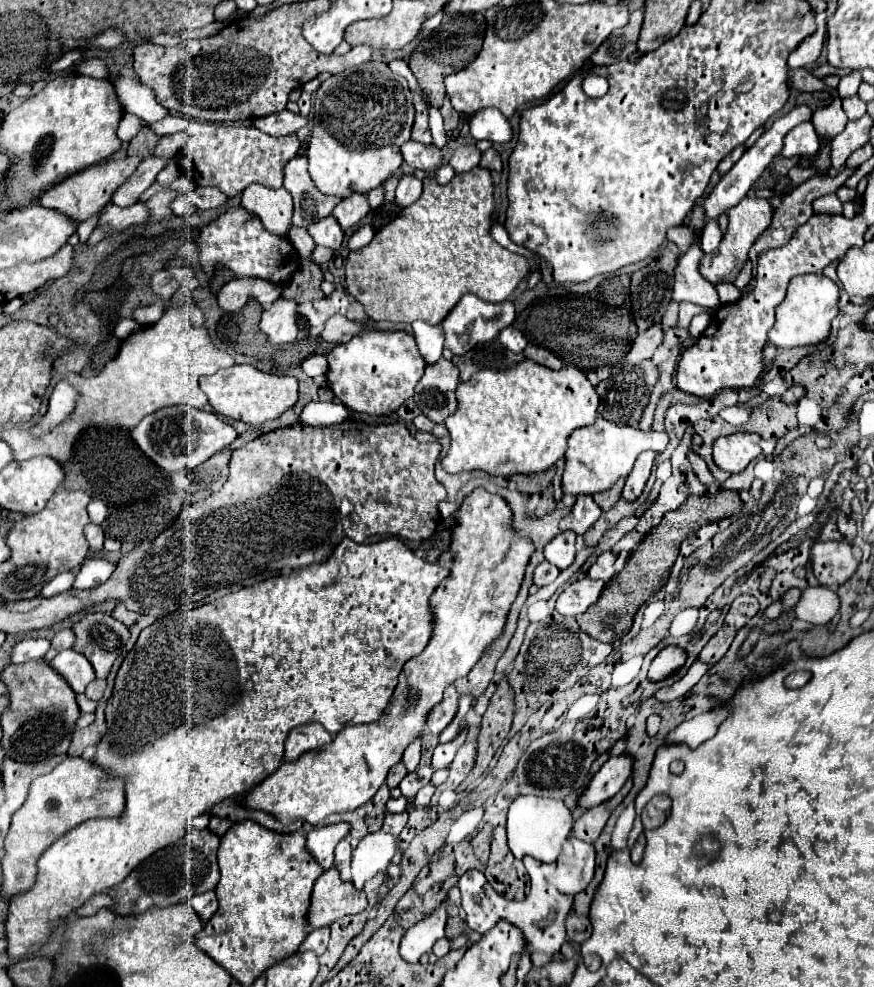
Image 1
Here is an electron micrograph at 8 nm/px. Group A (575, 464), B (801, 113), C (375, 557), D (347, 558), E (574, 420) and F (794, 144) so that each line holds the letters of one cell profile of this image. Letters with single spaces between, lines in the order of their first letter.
A
B
C D
E
F

